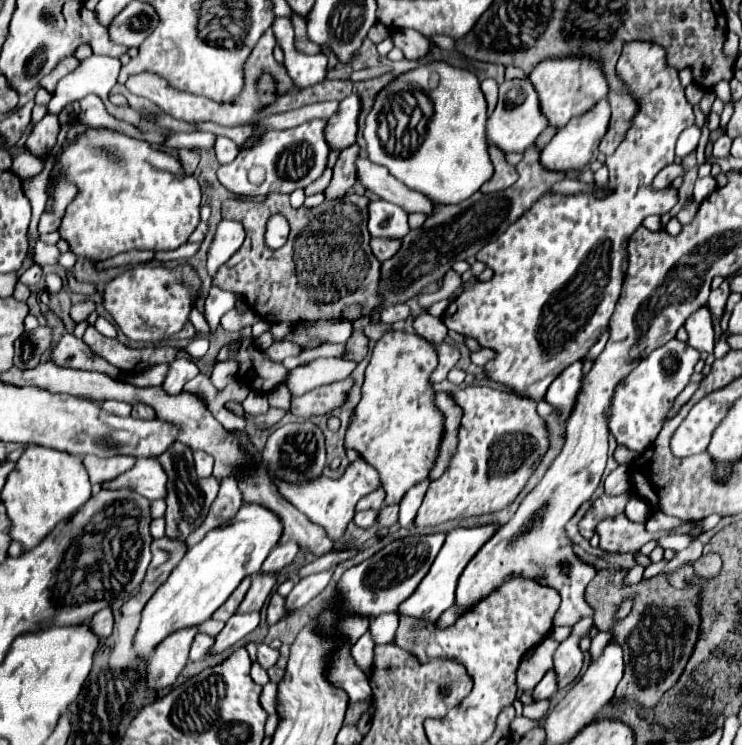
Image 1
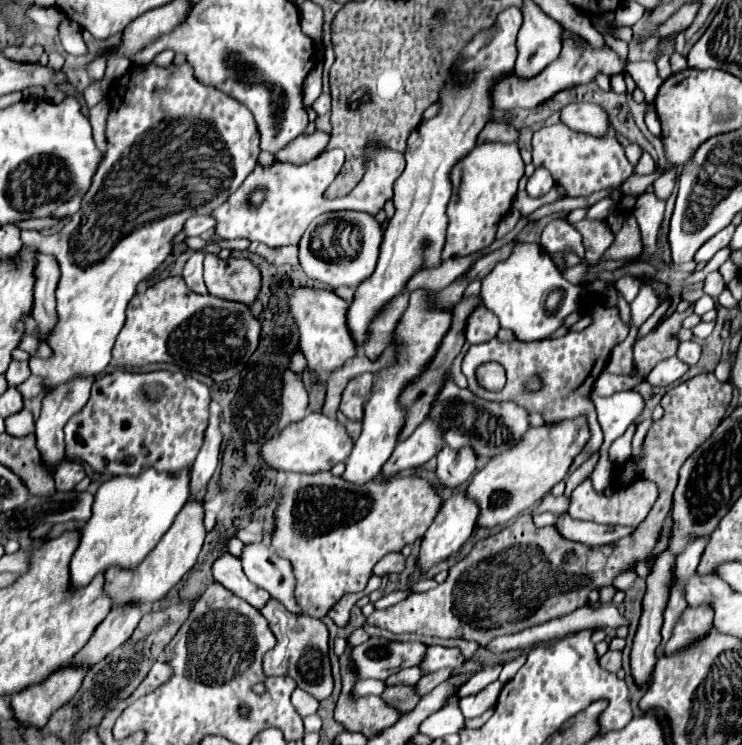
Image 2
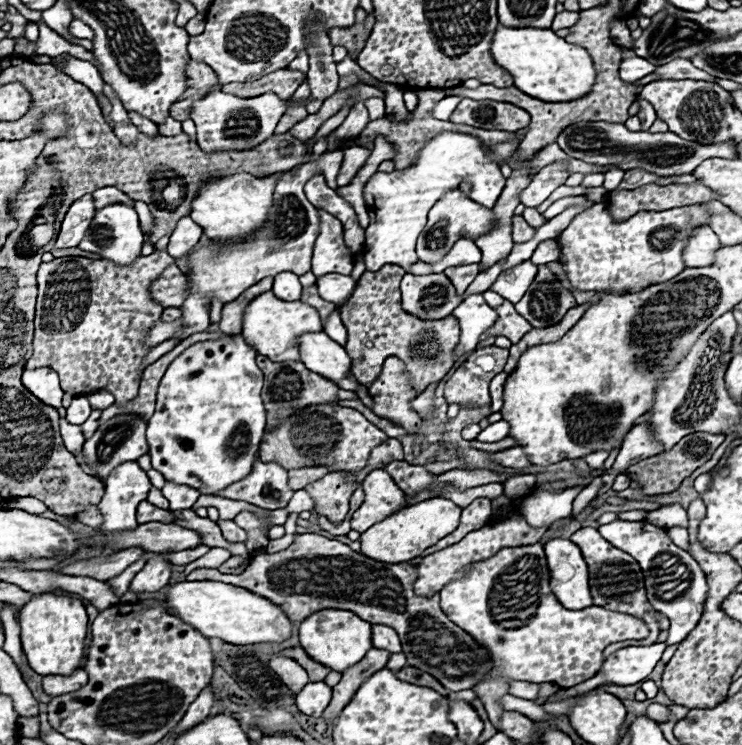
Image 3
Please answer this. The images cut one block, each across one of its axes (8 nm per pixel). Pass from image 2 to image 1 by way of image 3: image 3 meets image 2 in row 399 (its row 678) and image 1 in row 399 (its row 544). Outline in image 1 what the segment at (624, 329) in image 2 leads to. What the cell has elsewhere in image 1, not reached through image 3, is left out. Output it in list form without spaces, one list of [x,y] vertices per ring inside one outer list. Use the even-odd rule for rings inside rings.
[[[628,42],[618,60],[618,76],[628,84],[630,94],[638,100],[638,114],[632,120],[632,128],[626,132],[626,140],[618,150],[606,158],[610,178],[606,184],[608,194],[596,198],[590,192],[578,194],[546,194],[536,200],[528,212],[524,212],[510,228],[492,240],[478,252],[478,260],[494,270],[488,282],[464,284],[456,300],[446,308],[442,322],[448,330],[464,332],[478,340],[482,348],[492,348],[496,356],[484,366],[484,374],[514,390],[522,398],[540,402],[548,386],[556,376],[572,362],[582,360],[588,350],[606,332],[608,320],[620,298],[622,282],[628,268],[628,240],[642,220],[650,214],[666,214],[678,202],[674,188],[654,190],[654,176],[668,164],[674,162],[674,146],[680,132],[694,124],[694,110],[684,96],[684,88],[678,80],[678,70],[666,64],[666,50],[658,44]]]

